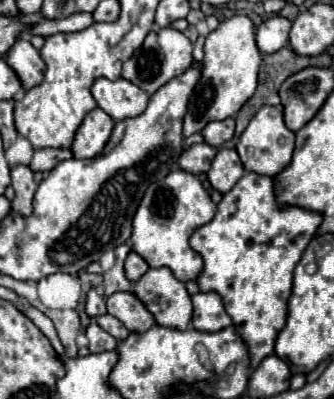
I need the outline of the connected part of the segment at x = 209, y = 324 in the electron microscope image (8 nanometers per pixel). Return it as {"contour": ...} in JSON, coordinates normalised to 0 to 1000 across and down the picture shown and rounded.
{"contour":[[[590,734],[578,739],[578,820],[596,830],[662,830],[698,805],[686,799],[668,754],[650,734]]]}

